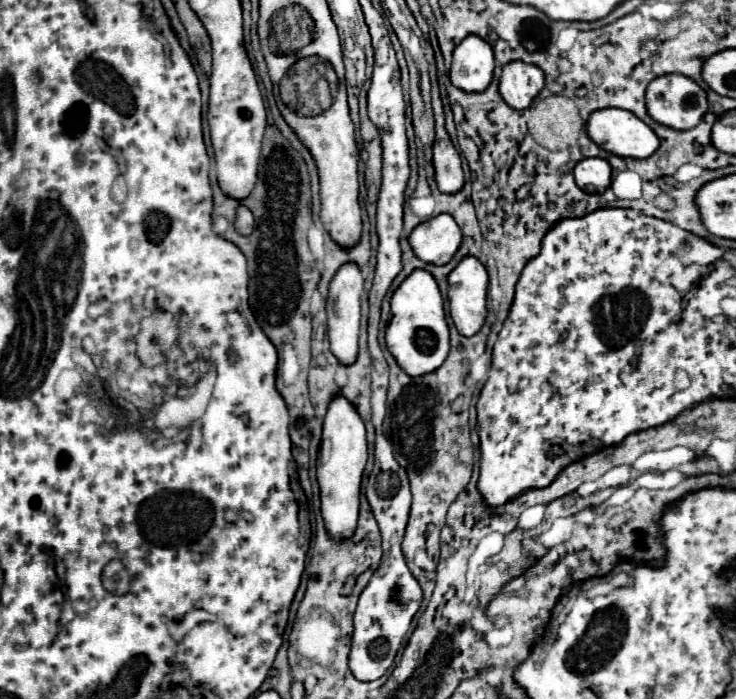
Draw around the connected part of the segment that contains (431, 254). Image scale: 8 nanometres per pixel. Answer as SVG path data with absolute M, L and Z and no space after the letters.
M442 213L430 221L420 223L408 241L422 261L432 265L446 265L460 247L462 231L452 215Z

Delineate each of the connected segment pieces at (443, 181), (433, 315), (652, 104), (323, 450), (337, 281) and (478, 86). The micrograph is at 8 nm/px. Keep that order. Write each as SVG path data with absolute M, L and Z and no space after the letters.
M436 83L432 87L432 107L434 107L434 117L436 117L436 143L434 143L436 183L442 193L458 193L464 187L462 161L446 133L444 109Z
M416 269L392 295L392 319L386 329L386 347L396 359L396 363L410 375L426 375L436 371L450 351L450 331L446 325L444 301L434 277Z
M672 73L672 75L656 77L648 85L648 89L646 89L646 107L648 107L648 115L654 121L658 121L666 127L678 129L678 131L686 131L686 129L696 127L702 121L704 113L708 111L708 99L706 99L706 91L696 81L692 81L686 75Z
M332 399L326 419L324 419L324 435L318 453L318 485L320 485L320 511L324 519L324 527L330 537L350 539L356 531L358 521L358 505L360 505L360 481L368 459L366 431L360 415L356 415L356 407L348 403L348 399Z
M346 263L340 267L336 277L330 283L328 293L328 339L330 339L330 351L336 355L336 359L342 365L352 365L358 357L358 331L360 331L360 295L364 289L364 277L360 269L354 263Z
M468 35L456 49L450 69L450 81L454 87L466 93L480 93L492 81L494 53L484 39Z

